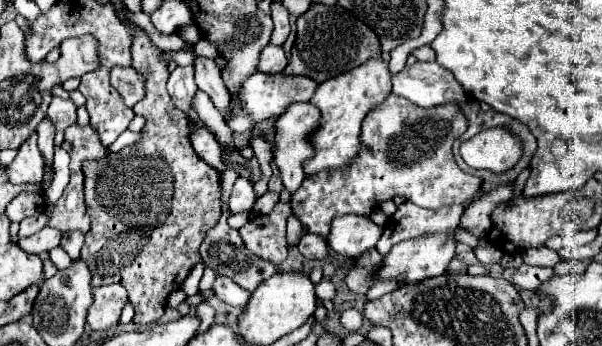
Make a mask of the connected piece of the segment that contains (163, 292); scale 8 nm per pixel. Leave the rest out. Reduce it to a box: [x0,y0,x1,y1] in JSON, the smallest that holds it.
[82,24,222,326]

